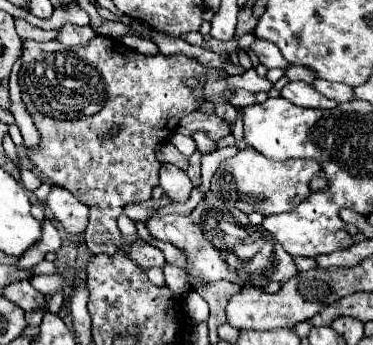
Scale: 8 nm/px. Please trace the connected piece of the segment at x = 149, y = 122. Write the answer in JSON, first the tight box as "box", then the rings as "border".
{"box":[19,36,273,270],"border":[[[95,36],[87,46],[65,46],[57,40],[23,40],[19,86],[23,104],[27,106],[27,112],[31,114],[41,134],[41,142],[25,150],[29,160],[45,174],[47,180],[51,180],[51,184],[75,192],[75,196],[79,196],[79,200],[83,200],[89,206],[89,226],[85,230],[85,244],[93,254],[113,256],[117,252],[123,252],[143,270],[165,266],[165,258],[159,248],[145,244],[139,236],[133,242],[127,242],[127,238],[117,228],[119,217],[115,217],[115,214],[121,214],[121,209],[129,201],[142,203],[152,198],[152,191],[159,184],[161,164],[155,156],[155,148],[161,144],[161,134],[173,134],[173,128],[177,128],[179,120],[187,116],[191,110],[199,108],[197,100],[191,94],[191,88],[185,88],[183,80],[191,76],[201,78],[203,74],[207,78],[205,86],[217,86],[217,116],[225,120],[229,126],[235,124],[237,110],[229,104],[223,104],[219,100],[219,92],[243,88],[257,94],[269,92],[273,88],[273,84],[267,78],[259,78],[255,70],[247,70],[243,76],[229,76],[223,80],[217,76],[215,68],[205,68],[187,56],[143,56],[123,46],[121,40],[107,36]]]}

